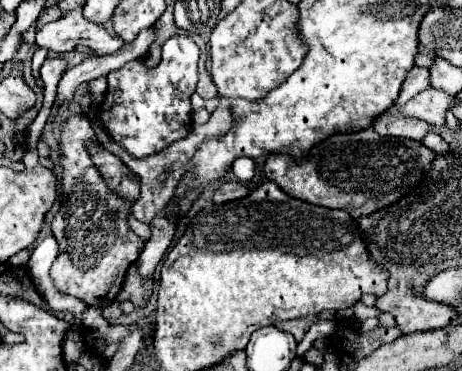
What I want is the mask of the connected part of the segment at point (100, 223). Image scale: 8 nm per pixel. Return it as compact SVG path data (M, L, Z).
M76 113L70 115L66 121L62 121L60 125L60 165L62 165L62 203L60 209L56 213L56 217L52 219L52 235L58 241L60 247L60 255L54 261L52 269L50 269L50 277L56 285L56 289L64 295L72 295L82 299L88 307L96 307L102 309L108 303L114 301L114 297L120 293L122 289L122 281L126 277L128 267L138 259L140 249L144 247L144 239L138 237L130 225L128 225L128 217L130 217L130 207L132 203L120 195L116 195L114 191L108 189L106 181L102 179L100 169L92 163L92 155L90 151L86 151L88 143L92 141L92 145L98 145L96 133L88 121L88 117L84 113Z

